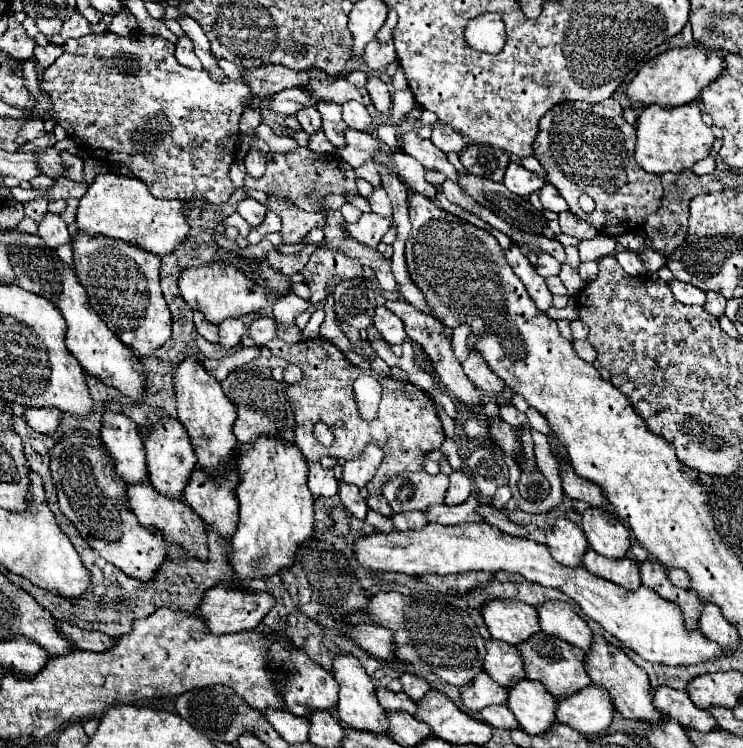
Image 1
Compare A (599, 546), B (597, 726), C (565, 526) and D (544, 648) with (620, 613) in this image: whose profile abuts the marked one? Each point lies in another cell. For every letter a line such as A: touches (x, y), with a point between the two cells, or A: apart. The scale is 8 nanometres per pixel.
A: apart
B: apart
C: touches (558, 561)
D: apart

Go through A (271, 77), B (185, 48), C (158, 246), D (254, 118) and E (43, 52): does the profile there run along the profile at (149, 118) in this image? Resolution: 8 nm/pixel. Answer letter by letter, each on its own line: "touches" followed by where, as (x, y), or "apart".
A: touches (249, 87)
B: touches (181, 63)
C: touches (151, 193)
D: touches (239, 120)
E: touches (56, 59)

